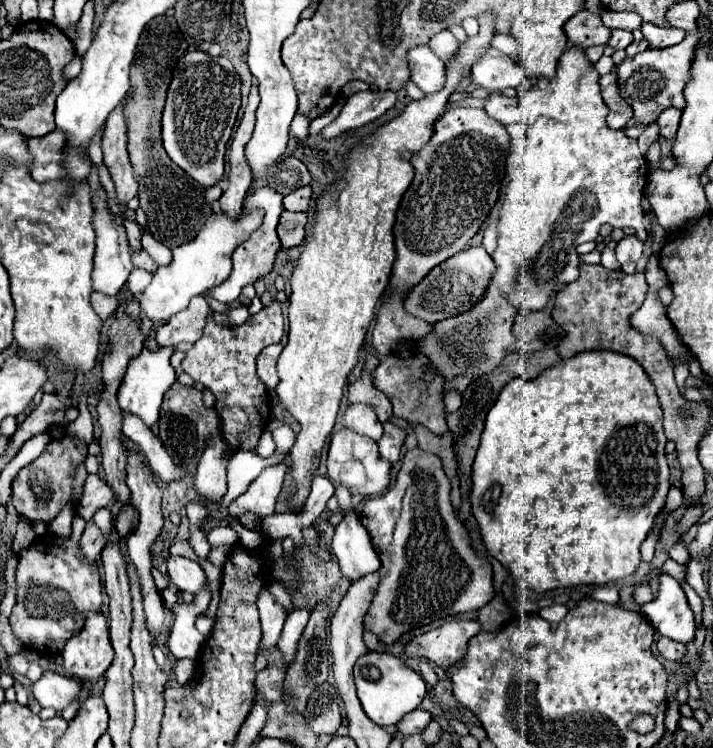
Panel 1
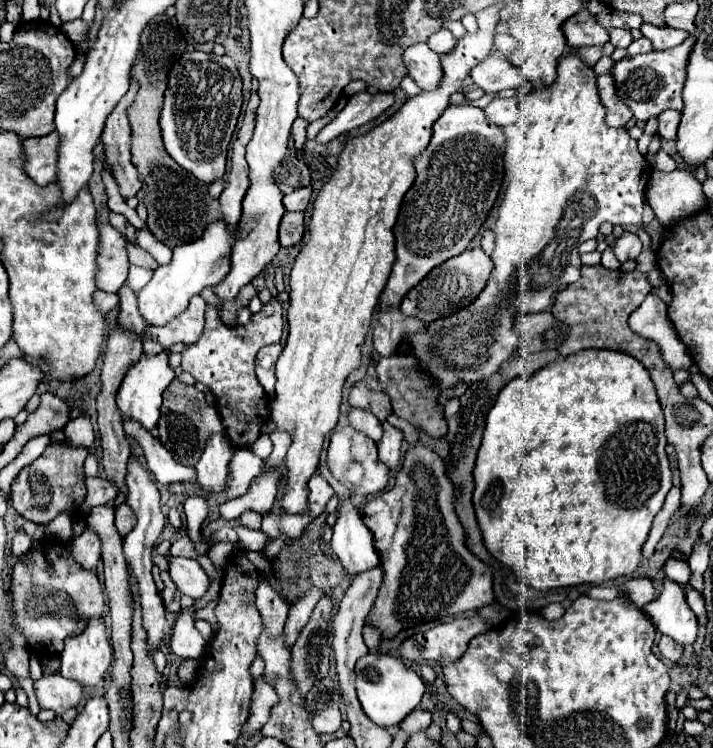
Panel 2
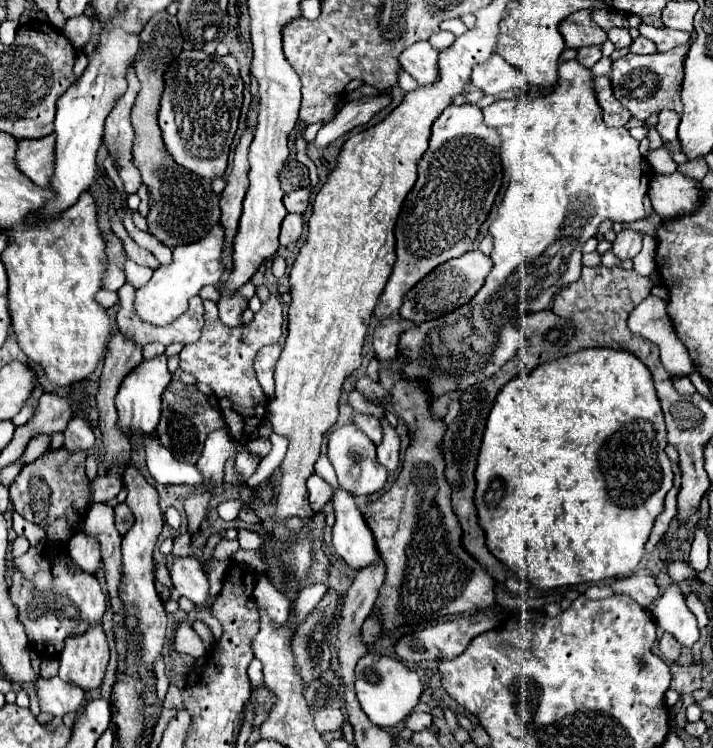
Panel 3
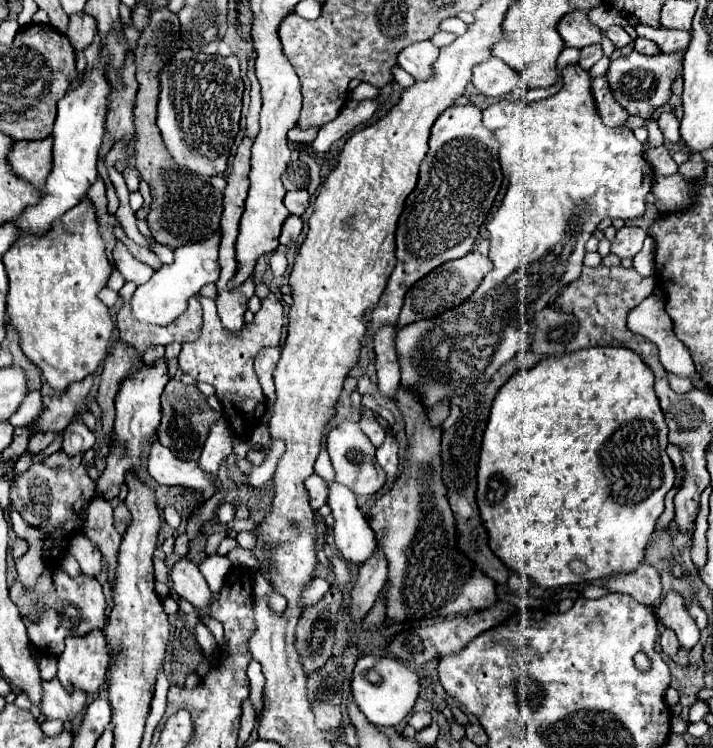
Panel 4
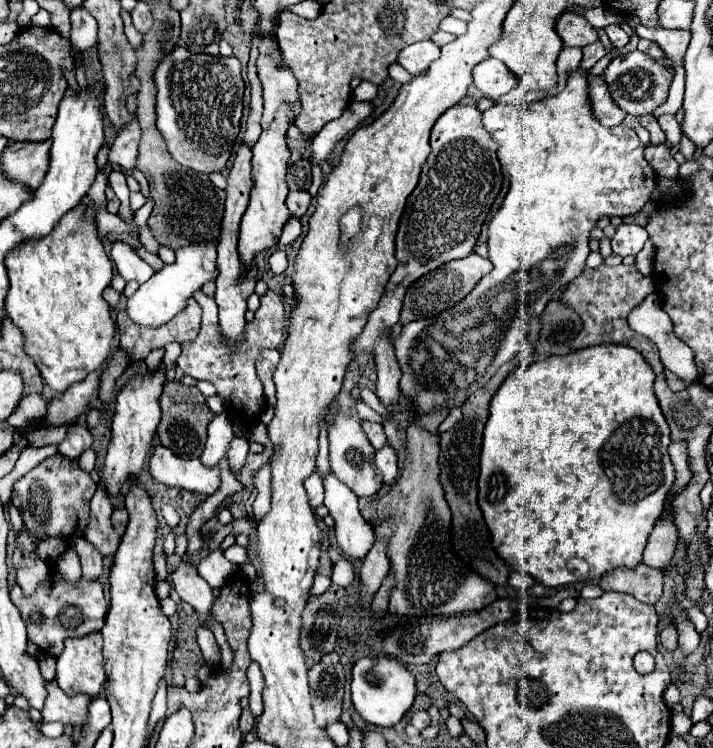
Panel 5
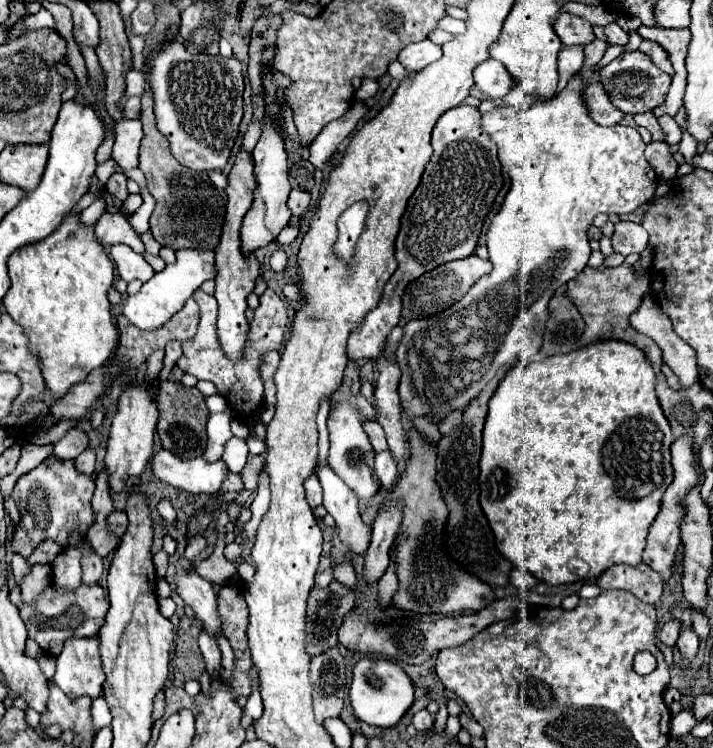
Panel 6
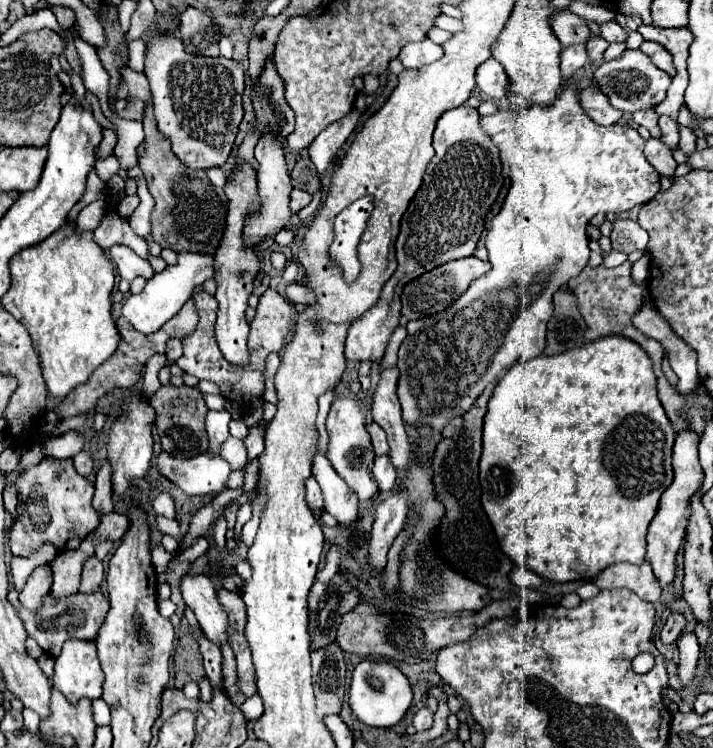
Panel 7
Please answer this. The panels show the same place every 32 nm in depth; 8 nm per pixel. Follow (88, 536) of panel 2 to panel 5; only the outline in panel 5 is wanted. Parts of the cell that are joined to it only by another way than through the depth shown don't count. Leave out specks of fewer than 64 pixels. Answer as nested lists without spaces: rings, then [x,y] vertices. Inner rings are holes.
[[[84,538],[76,540],[72,544],[72,548],[80,556],[82,578],[84,580],[98,580],[98,576],[102,574],[102,556],[100,556],[100,552],[96,552],[96,548],[92,548],[92,544],[88,540],[84,540]]]

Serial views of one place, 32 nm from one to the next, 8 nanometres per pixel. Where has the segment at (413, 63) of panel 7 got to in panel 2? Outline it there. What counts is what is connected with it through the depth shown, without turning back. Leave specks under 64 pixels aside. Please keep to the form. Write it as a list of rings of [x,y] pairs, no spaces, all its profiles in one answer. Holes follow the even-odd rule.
[[[426,42],[406,48],[402,60],[404,60],[404,66],[408,68],[408,74],[416,80],[416,84],[422,90],[432,90],[440,84],[442,80],[440,56]]]

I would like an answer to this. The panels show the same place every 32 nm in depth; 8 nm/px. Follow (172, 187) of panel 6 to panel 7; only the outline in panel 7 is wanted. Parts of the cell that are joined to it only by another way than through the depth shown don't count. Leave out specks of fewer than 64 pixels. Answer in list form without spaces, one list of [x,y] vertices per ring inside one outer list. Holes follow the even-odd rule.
[[[146,106],[142,122],[144,122],[144,132],[146,132],[146,140],[144,140],[146,152],[140,156],[140,168],[148,180],[148,190],[156,202],[154,210],[152,210],[152,238],[154,238],[154,242],[158,242],[162,248],[170,248],[174,252],[184,250],[184,252],[200,252],[200,254],[214,256],[220,246],[224,226],[226,226],[228,202],[226,202],[224,192],[210,184],[204,170],[192,170],[184,164],[180,164],[180,160],[176,160],[176,154],[170,150],[170,142],[156,128],[156,118],[152,114],[152,106]]]

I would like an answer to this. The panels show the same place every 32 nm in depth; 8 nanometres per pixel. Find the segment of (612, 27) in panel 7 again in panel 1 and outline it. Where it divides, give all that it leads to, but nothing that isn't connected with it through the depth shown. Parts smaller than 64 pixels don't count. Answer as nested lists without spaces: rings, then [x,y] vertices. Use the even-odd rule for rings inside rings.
[[[612,30],[610,46],[612,48],[626,48],[632,42],[632,32],[628,30]]]

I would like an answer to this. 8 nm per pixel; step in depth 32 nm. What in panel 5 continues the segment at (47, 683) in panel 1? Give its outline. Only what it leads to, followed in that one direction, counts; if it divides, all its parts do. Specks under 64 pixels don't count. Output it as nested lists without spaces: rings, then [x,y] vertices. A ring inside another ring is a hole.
[[[52,680],[48,682],[48,698],[44,702],[42,724],[62,722],[64,726],[72,726],[82,732],[88,720],[88,704],[90,704],[88,696],[84,694],[64,696],[62,688]]]

